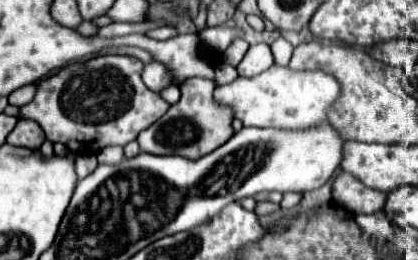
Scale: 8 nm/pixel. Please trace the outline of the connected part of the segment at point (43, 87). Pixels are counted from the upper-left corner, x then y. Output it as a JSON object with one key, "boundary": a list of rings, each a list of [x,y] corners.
{"boundary":[[[98,56],[84,62],[74,62],[58,70],[56,74],[38,82],[38,92],[34,100],[20,108],[20,118],[30,118],[38,122],[50,142],[64,144],[72,154],[98,154],[98,150],[106,146],[126,146],[136,140],[140,130],[146,130],[152,122],[162,118],[170,104],[156,92],[148,90],[142,82],[144,64],[134,56]]]}

